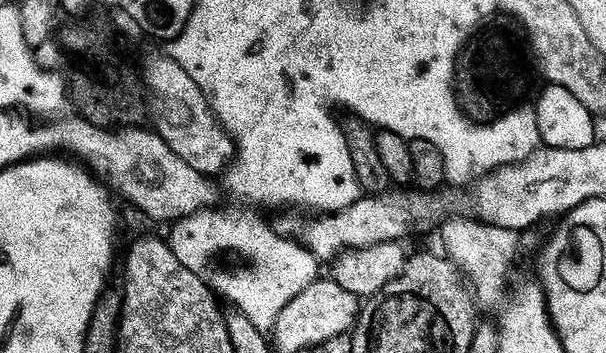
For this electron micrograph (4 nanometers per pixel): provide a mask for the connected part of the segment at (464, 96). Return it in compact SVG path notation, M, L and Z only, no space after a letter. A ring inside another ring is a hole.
M511 16L499 17L493 17L487 24L481 25L469 37L466 45L461 49L459 58L456 59L454 79L456 100L460 103L461 110L473 122L492 122L495 118L511 115L512 109L527 96L528 89L532 86L534 54L530 49L530 39L519 20Z

